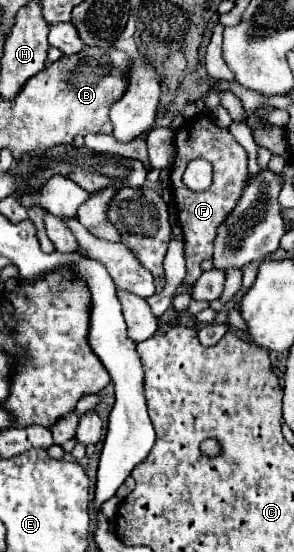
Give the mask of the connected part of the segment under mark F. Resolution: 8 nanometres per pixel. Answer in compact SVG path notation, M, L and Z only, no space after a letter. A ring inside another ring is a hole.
M208 115L188 119L176 133L176 161L170 171L170 181L174 187L174 201L178 207L178 221L184 237L184 257L186 257L186 277L182 287L190 289L202 275L200 263L210 259L214 253L214 239L218 227L226 221L246 187L248 179L248 155L242 145L236 143L228 129L220 129ZM192 159L206 159L214 167L212 185L206 191L192 191L182 183L182 173Z

